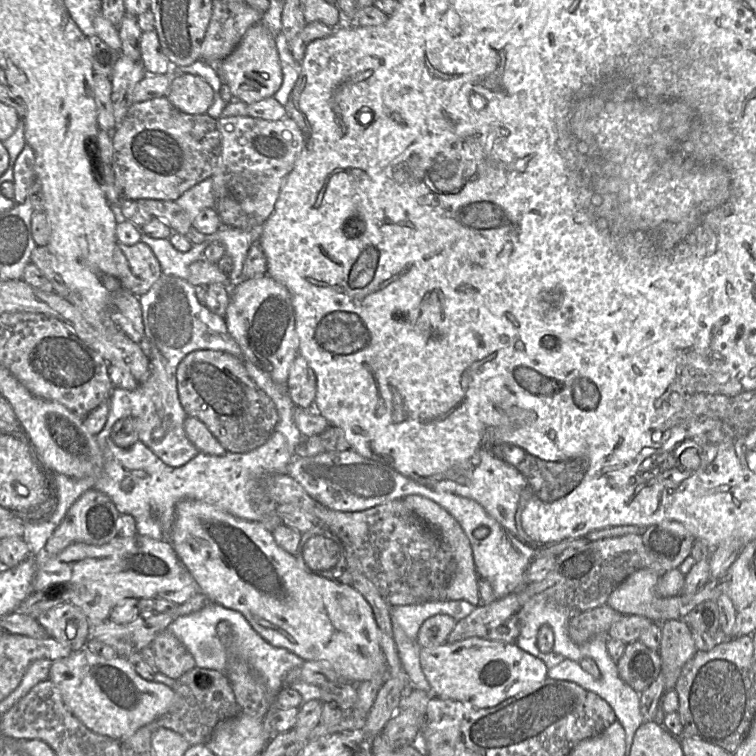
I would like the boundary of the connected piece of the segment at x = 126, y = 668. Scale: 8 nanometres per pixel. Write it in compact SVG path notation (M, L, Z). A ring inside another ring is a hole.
M86 645L65 658L52 662L48 680L59 689L69 711L89 730L119 742L131 737L139 728L165 714L171 707L175 692L164 684L141 678L123 657L105 659L90 652Z

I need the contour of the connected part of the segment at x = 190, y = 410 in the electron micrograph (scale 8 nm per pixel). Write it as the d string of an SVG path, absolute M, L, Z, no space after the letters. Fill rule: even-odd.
M214 350L189 353L177 367L176 381L179 401L187 416L204 423L226 451L246 453L262 446L270 438L279 421L273 400L251 379L245 367L245 360L229 353Z

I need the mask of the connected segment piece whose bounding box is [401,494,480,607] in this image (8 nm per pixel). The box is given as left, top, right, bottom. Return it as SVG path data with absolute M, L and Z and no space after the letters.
M412 494L401 499L440 538L454 561L454 572L448 584L440 590L440 599L431 601L465 600L477 607L480 605L478 574L474 565L472 548L457 520L442 506L426 497Z

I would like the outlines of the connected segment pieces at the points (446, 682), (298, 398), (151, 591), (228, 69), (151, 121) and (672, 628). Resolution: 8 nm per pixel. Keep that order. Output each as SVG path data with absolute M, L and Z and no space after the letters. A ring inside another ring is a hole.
M478 637L452 644L444 643L435 647L421 648L420 666L430 685L431 696L460 701L476 708L496 706L548 677L546 664L535 655L518 647L516 643L492 641Z
M298 354L289 369L288 394L296 407L314 409L316 376L303 356Z
M138 533L132 537L122 537L117 536L112 541L107 544L96 546L90 545L86 543L74 543L66 547L63 551L55 556L45 556L45 555L31 555L31 556L39 556L39 561L37 565L37 570L33 579L33 591L39 592L47 589L50 586L62 586L68 591L68 603L73 604L79 607L86 615L89 620L90 625L95 626L109 618L109 615L112 609L123 602L128 598L137 598L138 600L141 598L149 598L149 599L165 599L173 602L176 605L181 605L187 602L194 595L199 593L199 587L190 572L184 567L184 565L179 560L172 544L166 540L155 540L147 536L139 535Z
M260 22L248 28L237 47L217 64L216 69L234 100L247 105L273 97L283 82L276 37Z
M167 97L134 103L111 136L115 188L120 200L176 201L187 190L214 174L221 155L218 119L207 114L191 115L181 112Z
M671 619L661 625L660 674L664 677L667 691L675 688L683 667L698 650L692 631L683 619Z

